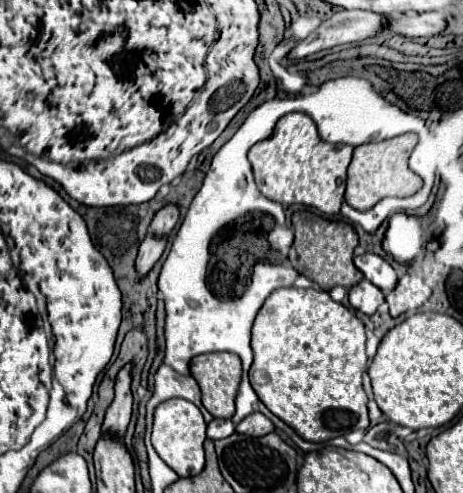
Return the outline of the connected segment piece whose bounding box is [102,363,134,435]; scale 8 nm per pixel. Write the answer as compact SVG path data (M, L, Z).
M126 363L120 369L120 373L116 375L116 387L114 387L116 395L114 395L112 405L106 411L102 433L114 431L118 435L124 435L124 431L130 423L132 403L134 403L134 397L132 397L132 369L134 369L134 363Z

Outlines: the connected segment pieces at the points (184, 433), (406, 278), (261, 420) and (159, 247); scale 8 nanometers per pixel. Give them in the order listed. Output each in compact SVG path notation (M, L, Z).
M170 399L156 407L154 427L152 427L152 445L156 453L170 465L180 477L194 477L204 469L204 441L206 441L206 423L200 409L186 399Z
M402 275L396 289L386 295L386 303L390 305L390 315L398 317L406 311L422 307L430 297L430 287L412 275Z
M252 413L246 419L242 419L242 423L236 427L236 431L244 433L244 435L250 435L250 437L262 437L266 433L272 433L274 425L262 413Z
M146 235L146 239L140 245L138 257L136 257L136 269L140 275L146 275L152 265L162 257L166 249L166 237L158 237L158 235Z

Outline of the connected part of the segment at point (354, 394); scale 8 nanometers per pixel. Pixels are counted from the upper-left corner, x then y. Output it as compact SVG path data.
M276 289L256 315L252 327L254 363L250 367L250 383L262 403L284 423L288 423L302 439L322 443L346 435L356 429L368 429L368 397L362 387L362 373L368 363L364 323L336 303L322 289Z

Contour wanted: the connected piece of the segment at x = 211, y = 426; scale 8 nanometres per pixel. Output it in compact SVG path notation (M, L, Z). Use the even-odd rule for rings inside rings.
M212 419L208 423L208 437L210 439L226 439L234 433L234 423L230 419Z

